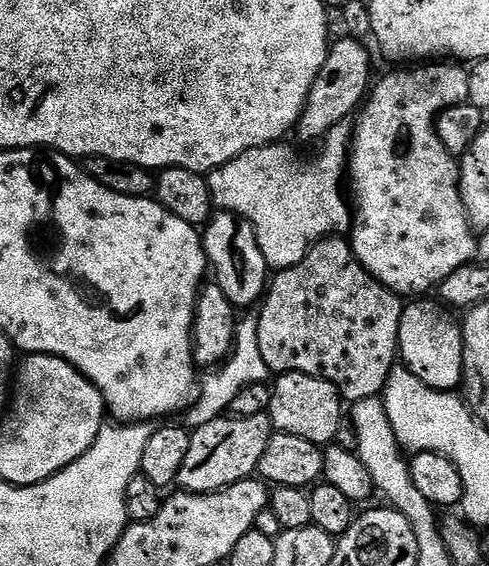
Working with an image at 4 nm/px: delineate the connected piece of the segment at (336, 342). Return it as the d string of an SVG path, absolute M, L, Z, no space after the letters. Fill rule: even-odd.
M331 237L329 239L322 239L311 247L309 253L304 257L304 261L300 261L300 265L286 267L269 280L266 294L260 303L262 312L257 312L256 315L258 320L260 357L264 357L264 365L268 365L268 369L275 376L286 375L289 371L295 371L296 373L308 373L312 377L320 377L324 381L336 385L338 391L342 394L343 400L349 401L351 404L358 403L362 399L377 399L381 396L382 391L386 387L388 377L392 373L392 369L400 359L398 353L398 334L400 333L400 317L402 316L403 306L403 300L399 296L389 291L380 281L376 281L376 277L372 277L368 273L368 269L364 269L364 265L360 265L360 261L354 256L354 251L345 238Z

